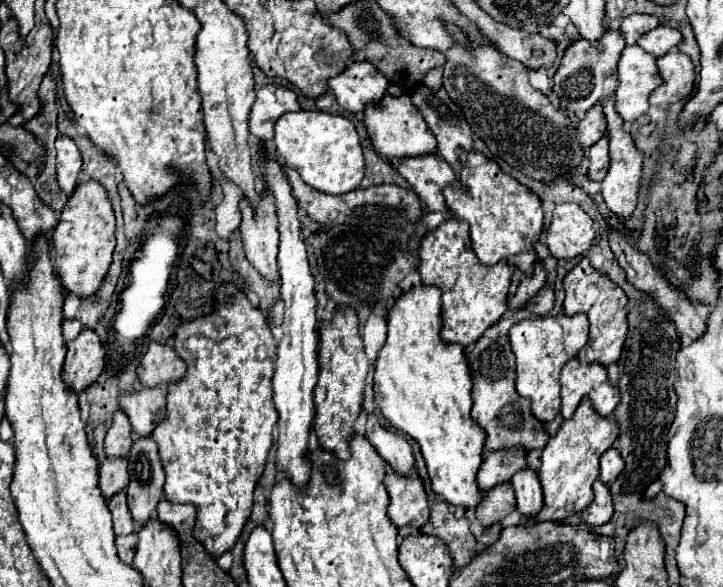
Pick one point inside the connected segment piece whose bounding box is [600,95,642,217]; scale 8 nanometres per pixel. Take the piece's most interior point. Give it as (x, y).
(619, 189)

